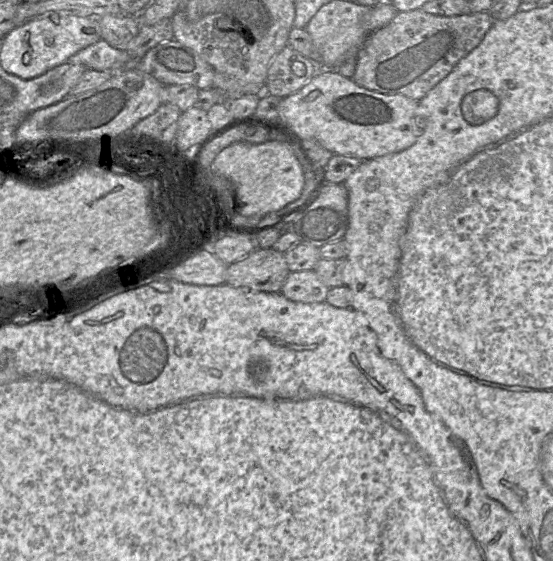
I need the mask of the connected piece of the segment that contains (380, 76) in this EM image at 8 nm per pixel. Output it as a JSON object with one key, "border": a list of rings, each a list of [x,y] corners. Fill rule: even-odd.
{"border":[[[421,9],[398,12],[386,26],[369,34],[357,54],[356,68],[351,79],[368,90],[385,95],[403,95],[419,101],[481,43],[492,23],[487,12],[450,17],[429,14]]]}

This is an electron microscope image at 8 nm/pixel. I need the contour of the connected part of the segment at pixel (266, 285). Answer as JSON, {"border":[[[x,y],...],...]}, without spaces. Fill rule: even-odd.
{"border":[[[272,247],[255,249],[226,269],[226,284],[256,292],[280,292],[290,274],[283,253]]]}

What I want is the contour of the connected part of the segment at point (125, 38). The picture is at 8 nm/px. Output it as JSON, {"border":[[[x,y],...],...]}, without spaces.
{"border":[[[103,15],[98,18],[101,39],[119,50],[127,50],[130,41],[139,33],[134,17]]]}

